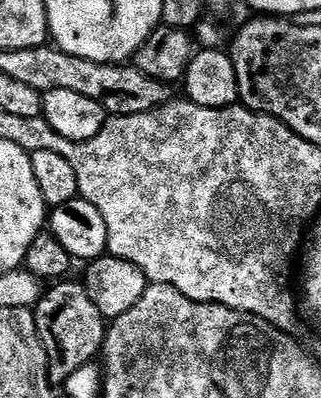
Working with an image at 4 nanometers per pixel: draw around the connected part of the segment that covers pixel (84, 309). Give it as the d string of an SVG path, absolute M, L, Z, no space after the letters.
M61 279L44 290L37 298L33 309L33 318L37 328L37 337L41 340L41 348L45 350L50 366L78 364L81 352L91 345L96 346L105 336L106 318L101 308L93 302L93 297L85 290L80 280Z

